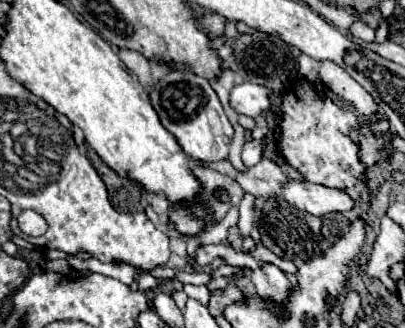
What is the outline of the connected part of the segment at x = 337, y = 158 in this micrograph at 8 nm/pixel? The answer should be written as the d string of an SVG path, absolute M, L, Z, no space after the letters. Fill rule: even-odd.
M306 82L288 90L282 100L280 118L280 152L286 162L302 174L304 182L314 182L330 188L352 188L360 182L364 166L358 160L358 144L350 138L350 130L360 126L354 112L344 112L330 98L318 96L318 92Z

